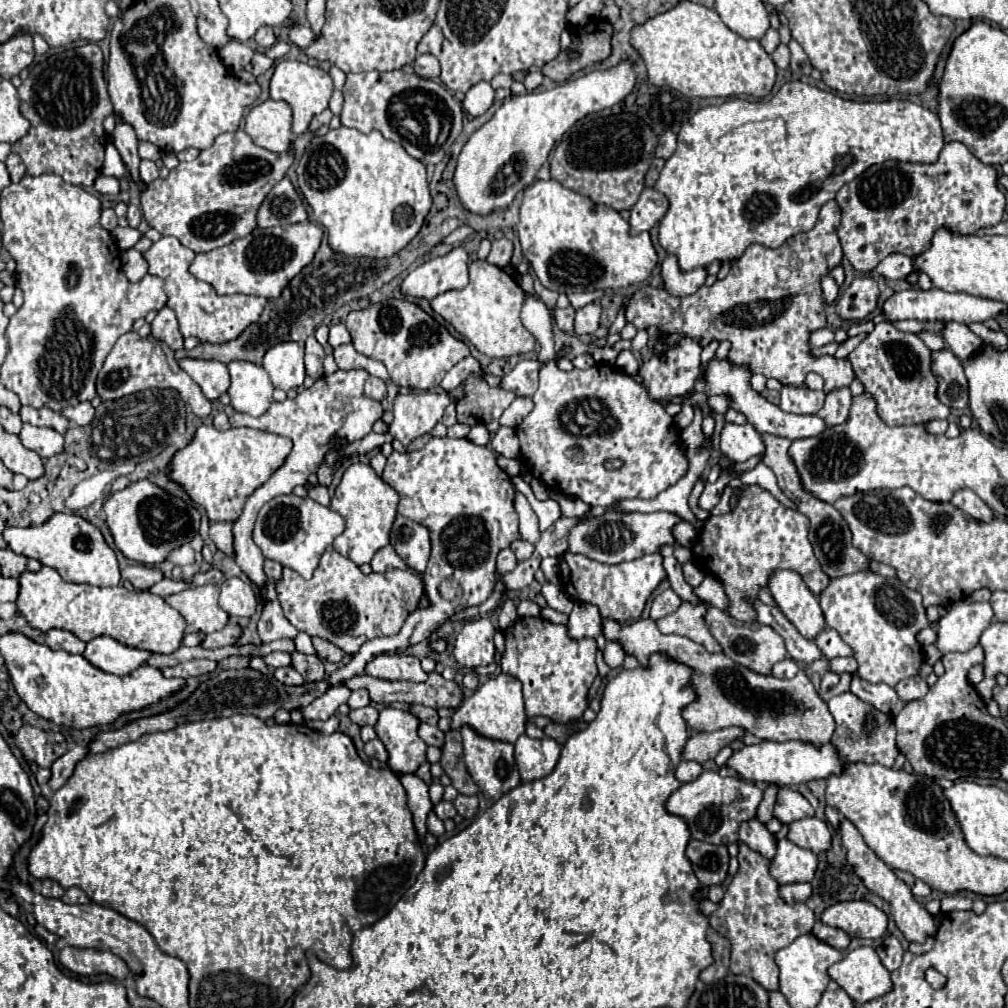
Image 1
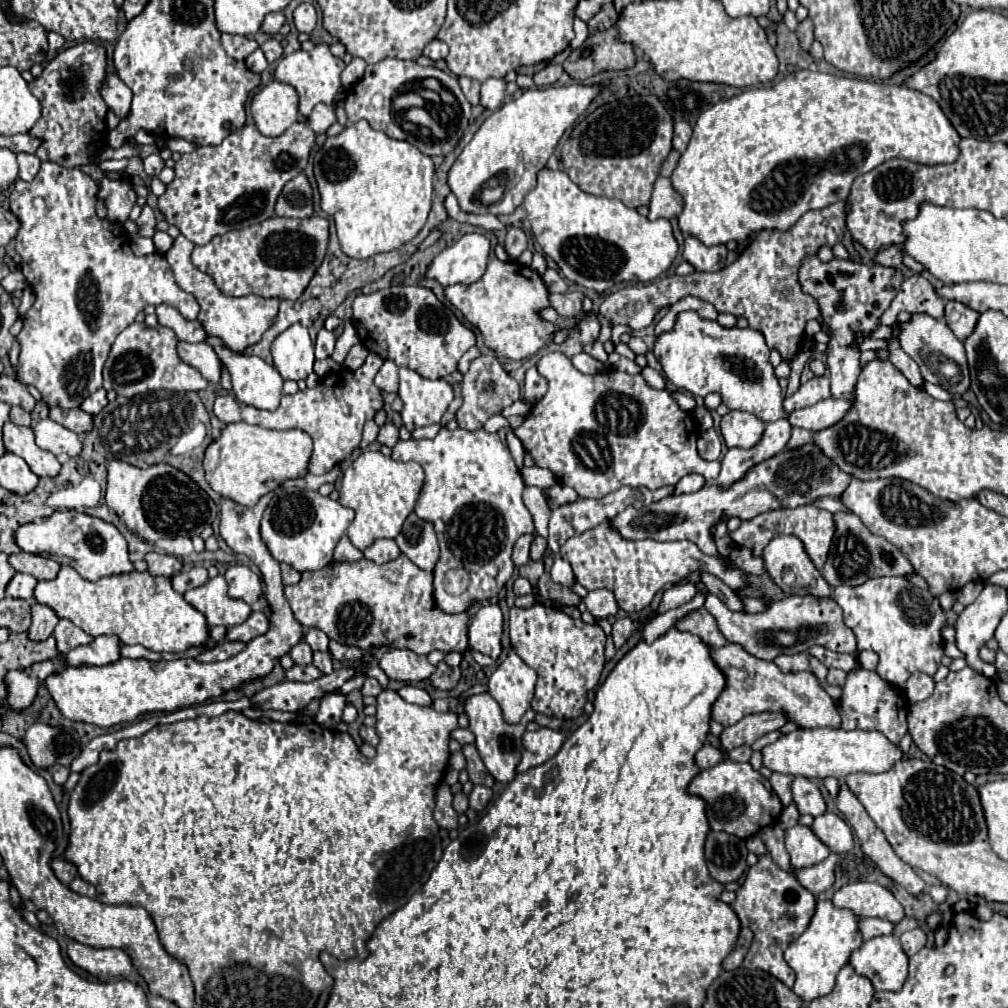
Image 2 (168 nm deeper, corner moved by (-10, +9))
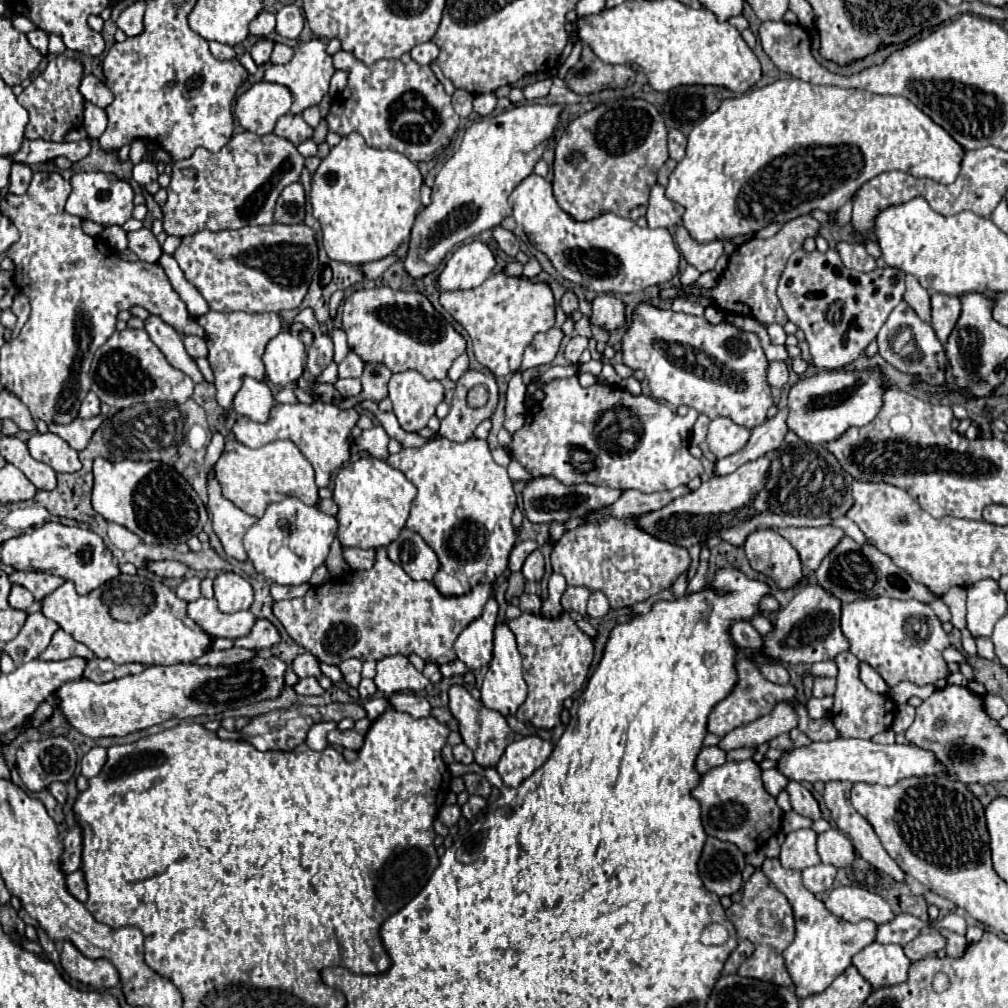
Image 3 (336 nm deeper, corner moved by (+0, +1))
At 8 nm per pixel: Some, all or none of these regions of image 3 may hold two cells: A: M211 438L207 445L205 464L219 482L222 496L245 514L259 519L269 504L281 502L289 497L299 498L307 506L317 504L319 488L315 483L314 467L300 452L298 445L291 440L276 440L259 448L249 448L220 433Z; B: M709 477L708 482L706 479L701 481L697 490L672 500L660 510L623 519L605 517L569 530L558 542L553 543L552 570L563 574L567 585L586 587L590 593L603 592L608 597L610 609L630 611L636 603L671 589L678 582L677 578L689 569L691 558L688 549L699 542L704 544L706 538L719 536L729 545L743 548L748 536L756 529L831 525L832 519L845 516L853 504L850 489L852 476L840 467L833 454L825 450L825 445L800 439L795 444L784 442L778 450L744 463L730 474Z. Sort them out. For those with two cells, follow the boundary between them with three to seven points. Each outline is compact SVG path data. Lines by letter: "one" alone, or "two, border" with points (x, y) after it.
A: two, border (228, 437), (219, 457), (210, 468)
B: two, border (635, 517), (639, 529), (660, 540), (687, 549)

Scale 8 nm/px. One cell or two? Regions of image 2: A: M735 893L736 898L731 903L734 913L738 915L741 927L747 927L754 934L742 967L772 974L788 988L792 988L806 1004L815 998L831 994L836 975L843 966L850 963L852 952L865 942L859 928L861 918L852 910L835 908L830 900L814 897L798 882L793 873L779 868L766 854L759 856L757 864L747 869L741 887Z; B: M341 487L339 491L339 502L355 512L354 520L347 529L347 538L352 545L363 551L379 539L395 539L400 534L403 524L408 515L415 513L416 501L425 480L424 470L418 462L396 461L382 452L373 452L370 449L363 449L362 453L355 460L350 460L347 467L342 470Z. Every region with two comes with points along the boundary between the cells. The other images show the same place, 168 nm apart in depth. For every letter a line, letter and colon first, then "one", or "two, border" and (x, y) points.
A: two, border (817, 899), (806, 927), (785, 948), (782, 954), (793, 972), (793, 987)
B: one

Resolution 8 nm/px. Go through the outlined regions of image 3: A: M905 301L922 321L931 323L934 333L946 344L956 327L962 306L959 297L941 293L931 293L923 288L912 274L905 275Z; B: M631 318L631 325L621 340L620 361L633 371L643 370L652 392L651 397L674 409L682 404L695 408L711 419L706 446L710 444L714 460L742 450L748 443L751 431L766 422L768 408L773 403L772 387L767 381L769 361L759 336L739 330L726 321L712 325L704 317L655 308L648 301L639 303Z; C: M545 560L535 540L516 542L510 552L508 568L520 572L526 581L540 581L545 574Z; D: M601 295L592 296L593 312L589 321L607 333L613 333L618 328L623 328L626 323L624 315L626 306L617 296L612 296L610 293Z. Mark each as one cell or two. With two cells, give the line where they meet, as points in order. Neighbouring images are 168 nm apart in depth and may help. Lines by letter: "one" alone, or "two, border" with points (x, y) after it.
A: two, border (932, 294), (930, 296), (931, 322)
B: two, border (711, 419), (719, 416), (729, 417), (736, 423), (744, 425), (750, 431)
C: two, border (539, 548), (534, 549), (525, 558), (521, 570)
D: one

